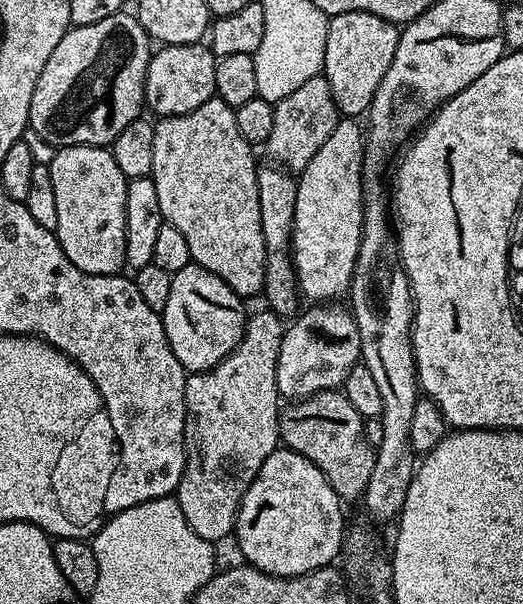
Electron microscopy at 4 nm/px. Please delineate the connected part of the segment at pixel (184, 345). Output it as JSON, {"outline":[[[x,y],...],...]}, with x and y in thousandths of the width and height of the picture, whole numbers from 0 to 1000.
{"outline":[[[363,435],[350,449],[329,454],[327,488],[319,508],[308,517],[327,581],[354,609],[356,619],[386,618],[411,609],[465,561],[468,553],[470,500],[419,455]]]}

